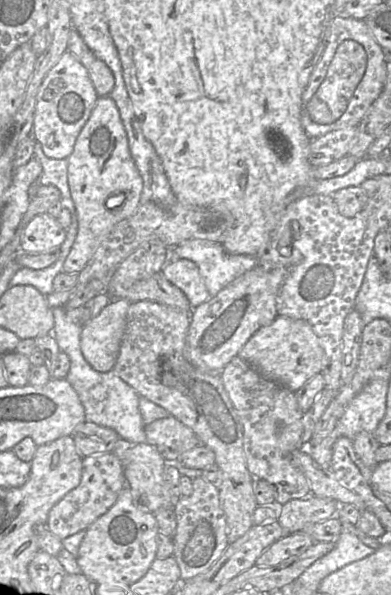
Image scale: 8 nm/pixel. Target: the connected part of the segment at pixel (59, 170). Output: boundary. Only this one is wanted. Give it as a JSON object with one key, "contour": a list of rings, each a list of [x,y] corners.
{"contour":[[[36,142],[34,158],[42,166],[42,173],[38,180],[43,186],[54,186],[61,193],[61,204],[64,208],[74,213],[74,205],[68,185],[68,161],[67,159],[48,158],[42,152],[40,145]]]}

